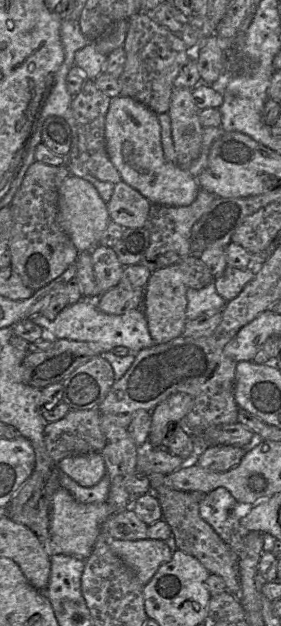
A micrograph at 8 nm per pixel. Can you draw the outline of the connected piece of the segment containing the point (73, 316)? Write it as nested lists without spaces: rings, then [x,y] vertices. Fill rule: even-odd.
[[[82,297],[78,302],[68,304],[53,320],[47,319],[42,314],[31,317],[31,320],[43,328],[45,334],[53,339],[84,341],[89,343],[98,354],[110,352],[119,346],[129,349],[130,354],[136,354],[140,350],[154,345],[142,306],[122,315],[111,315],[101,312],[97,308],[95,300]]]

